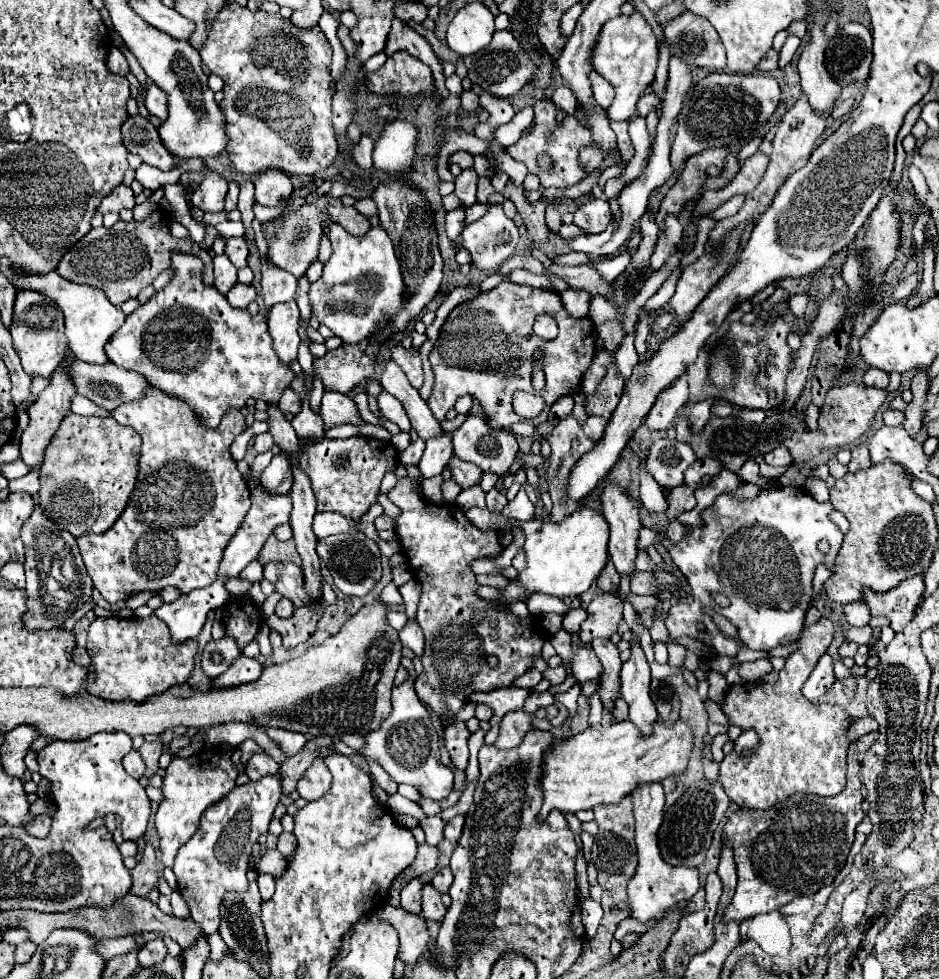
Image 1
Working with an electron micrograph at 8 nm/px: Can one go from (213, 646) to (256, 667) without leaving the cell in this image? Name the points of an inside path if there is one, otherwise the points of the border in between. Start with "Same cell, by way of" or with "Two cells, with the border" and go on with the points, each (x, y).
Two cells, with the border (213, 679), (226, 672), (228, 668), (231, 668), (234, 660), (243, 655)

